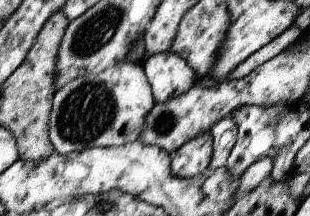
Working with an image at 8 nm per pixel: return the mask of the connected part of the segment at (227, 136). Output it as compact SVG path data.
M231 115L224 116L222 120L218 120L210 131L213 135L213 160L209 168L226 167L226 163L234 144L236 144L238 126L234 122Z

